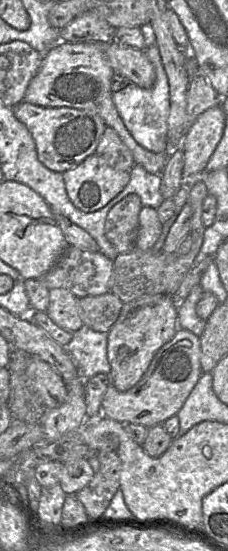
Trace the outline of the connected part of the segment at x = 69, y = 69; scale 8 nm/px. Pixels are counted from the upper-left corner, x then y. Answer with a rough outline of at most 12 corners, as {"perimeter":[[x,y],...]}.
{"perimeter":[[60,40],[23,101],[91,110],[135,164],[161,175],[168,153],[139,145],[112,99],[102,43]]}

